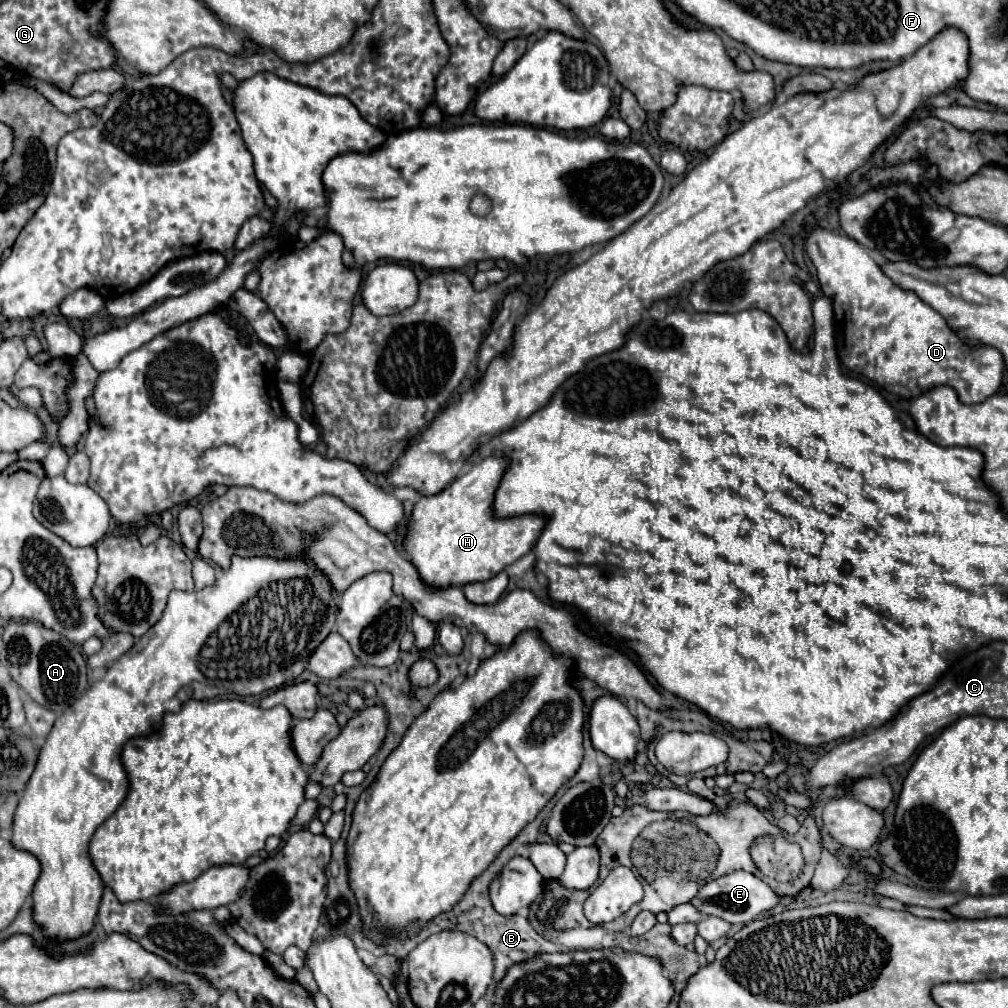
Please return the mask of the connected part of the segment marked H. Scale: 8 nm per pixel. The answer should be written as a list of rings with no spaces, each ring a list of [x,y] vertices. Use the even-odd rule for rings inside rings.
[[[505,453],[477,458],[461,469],[445,491],[417,501],[405,537],[405,553],[427,585],[451,587],[491,579],[535,547],[547,523],[545,517],[517,515],[501,519],[493,513],[495,489],[507,467],[509,457]]]

